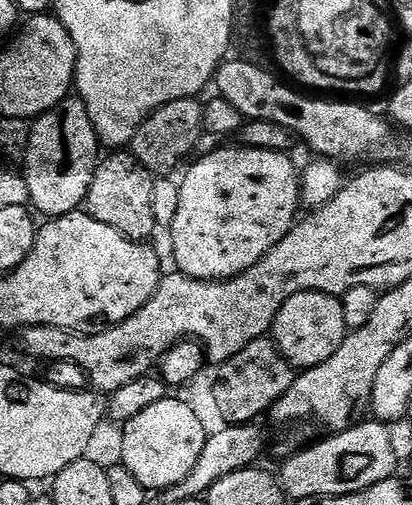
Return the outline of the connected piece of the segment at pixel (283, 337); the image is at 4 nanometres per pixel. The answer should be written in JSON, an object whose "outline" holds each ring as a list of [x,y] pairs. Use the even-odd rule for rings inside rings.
{"outline":[[[321,292],[294,294],[294,298],[290,298],[290,302],[282,306],[282,310],[278,310],[278,318],[274,318],[270,333],[277,350],[296,370],[317,368],[319,364],[326,362],[326,358],[333,356],[343,346],[345,335],[340,297]]]}

